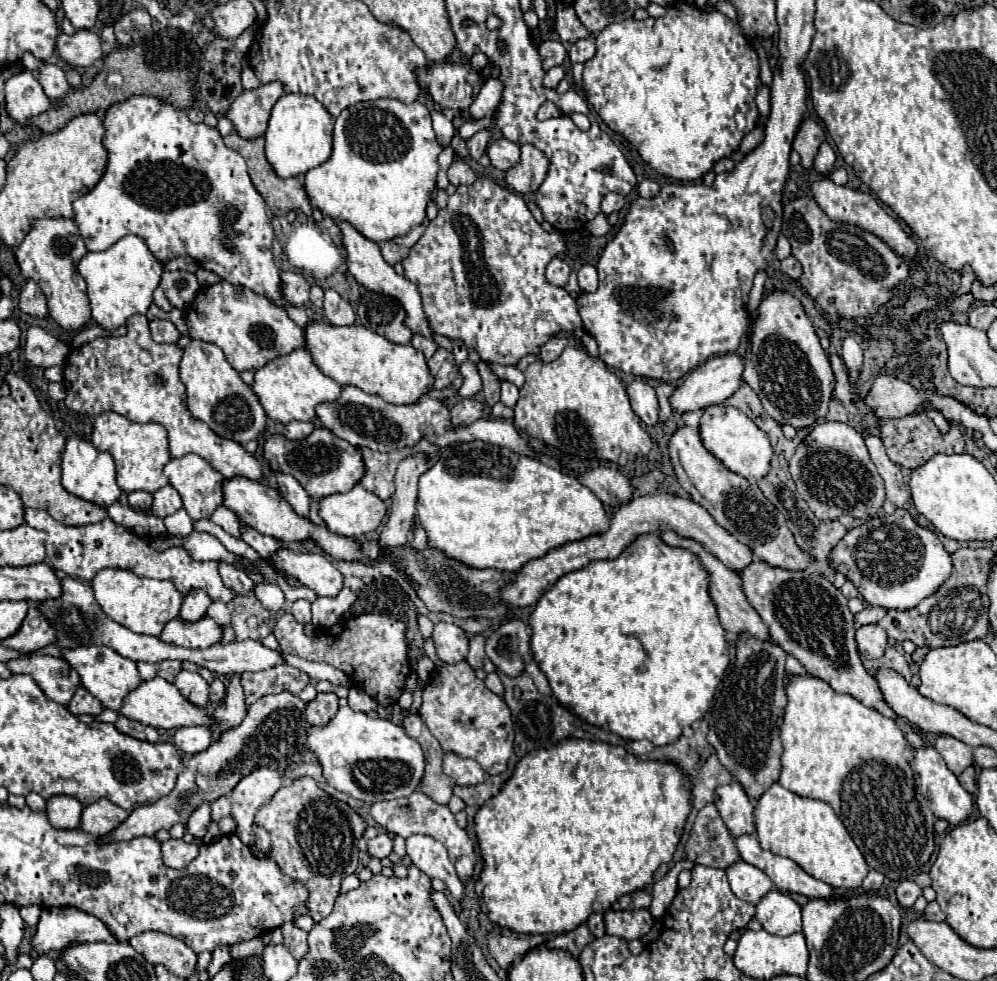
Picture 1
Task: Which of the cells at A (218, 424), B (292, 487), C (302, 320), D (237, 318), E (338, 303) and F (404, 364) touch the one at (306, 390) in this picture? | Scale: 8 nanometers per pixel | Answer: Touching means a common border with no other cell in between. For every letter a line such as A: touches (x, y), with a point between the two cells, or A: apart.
A: touches (259, 402)
B: apart
C: apart
D: touches (279, 356)
E: apart
F: touches (321, 370)

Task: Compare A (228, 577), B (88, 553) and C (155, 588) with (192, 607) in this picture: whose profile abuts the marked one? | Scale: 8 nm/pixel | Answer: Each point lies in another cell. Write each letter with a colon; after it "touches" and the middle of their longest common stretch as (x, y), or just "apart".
A: apart
B: touches (203, 590)
C: touches (181, 606)

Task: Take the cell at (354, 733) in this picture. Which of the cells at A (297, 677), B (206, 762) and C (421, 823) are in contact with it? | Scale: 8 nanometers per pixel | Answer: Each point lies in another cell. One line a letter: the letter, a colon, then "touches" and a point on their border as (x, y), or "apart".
A: apart
B: touches (307, 739)
C: touches (395, 798)

